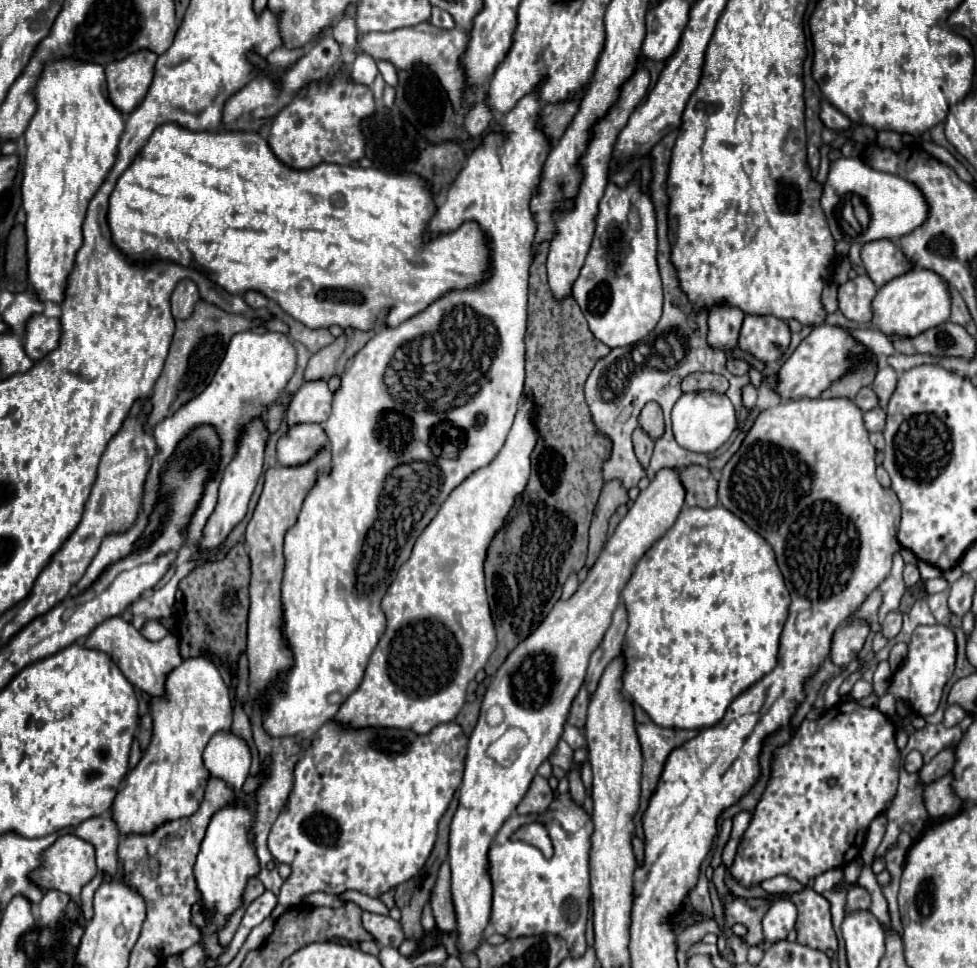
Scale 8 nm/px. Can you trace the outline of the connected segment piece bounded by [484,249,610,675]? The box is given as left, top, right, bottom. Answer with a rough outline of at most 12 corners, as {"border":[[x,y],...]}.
{"border":[[530,265],[530,483],[484,565],[494,675],[584,567],[606,437],[584,381],[610,347]]}

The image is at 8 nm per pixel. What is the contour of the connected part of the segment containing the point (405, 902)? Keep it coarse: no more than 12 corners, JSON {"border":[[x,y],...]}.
{"border":[[458,791],[440,819],[438,839],[416,877],[396,887],[406,939],[422,939],[420,925],[438,867],[448,857],[450,821]]}

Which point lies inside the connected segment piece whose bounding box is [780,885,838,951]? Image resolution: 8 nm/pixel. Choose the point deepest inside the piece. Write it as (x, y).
(814, 928)

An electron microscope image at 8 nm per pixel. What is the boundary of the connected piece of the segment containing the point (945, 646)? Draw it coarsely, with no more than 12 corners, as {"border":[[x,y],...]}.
{"border":[[946,625],[916,627],[878,709],[908,701],[938,709],[954,673],[956,637]]}

